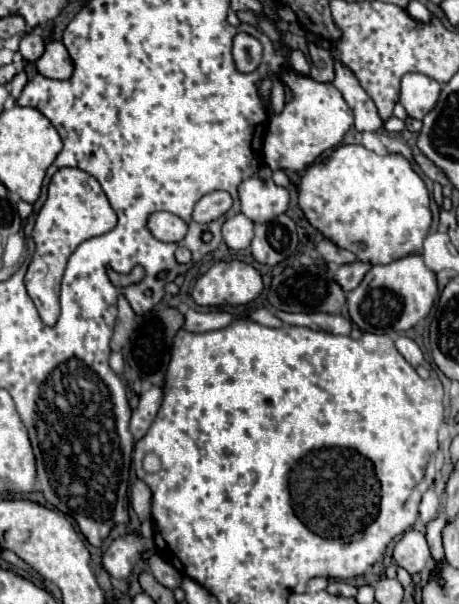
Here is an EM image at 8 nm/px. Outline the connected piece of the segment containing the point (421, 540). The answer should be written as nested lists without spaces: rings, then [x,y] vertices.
[[[408,530],[394,546],[394,560],[410,574],[422,572],[430,560],[430,548],[426,536],[418,530]]]

